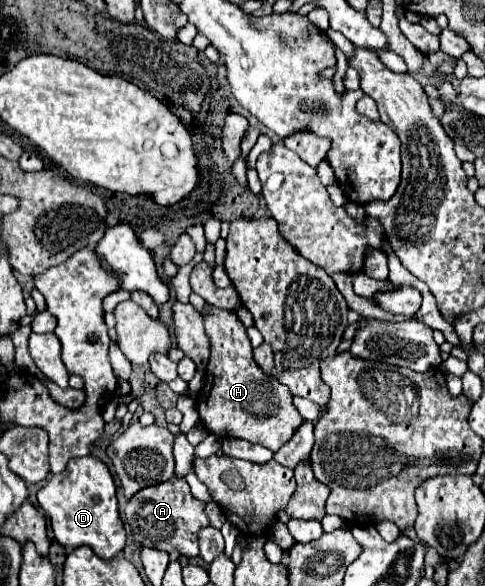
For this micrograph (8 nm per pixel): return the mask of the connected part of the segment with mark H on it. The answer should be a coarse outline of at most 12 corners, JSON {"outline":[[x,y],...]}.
{"outline":[[205,304],[199,418],[277,452],[303,422],[253,362],[233,310]]}

